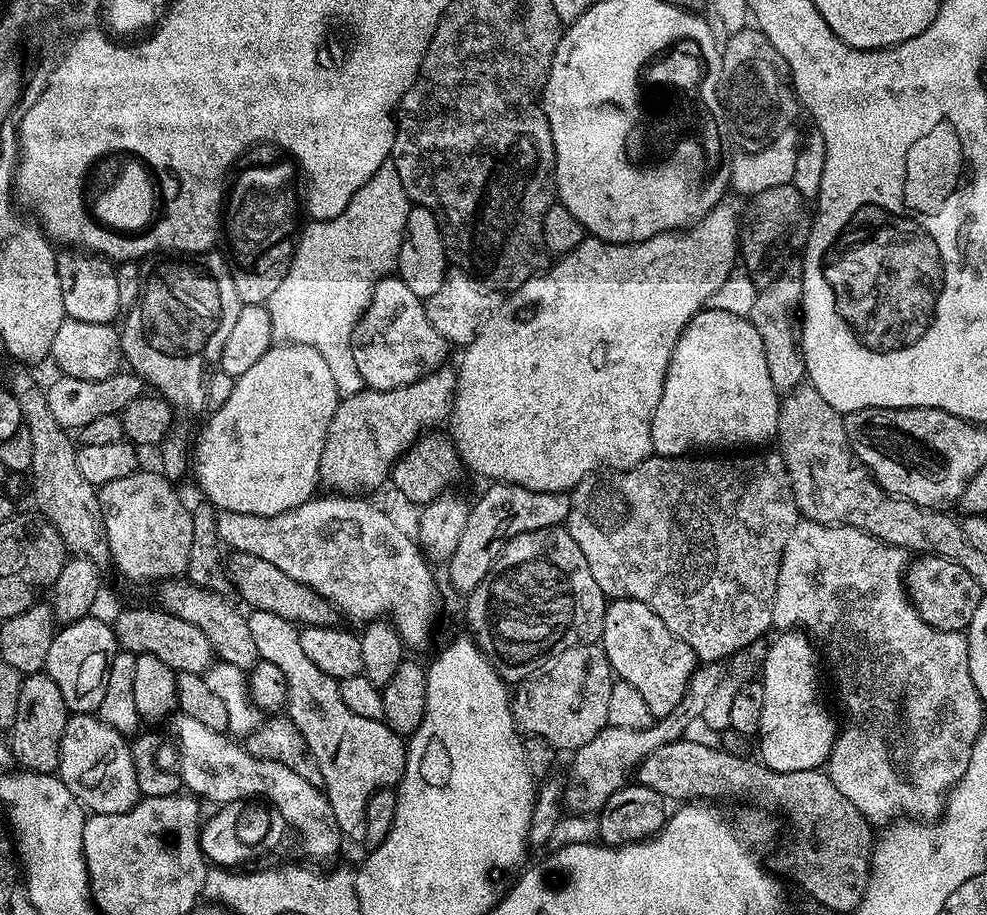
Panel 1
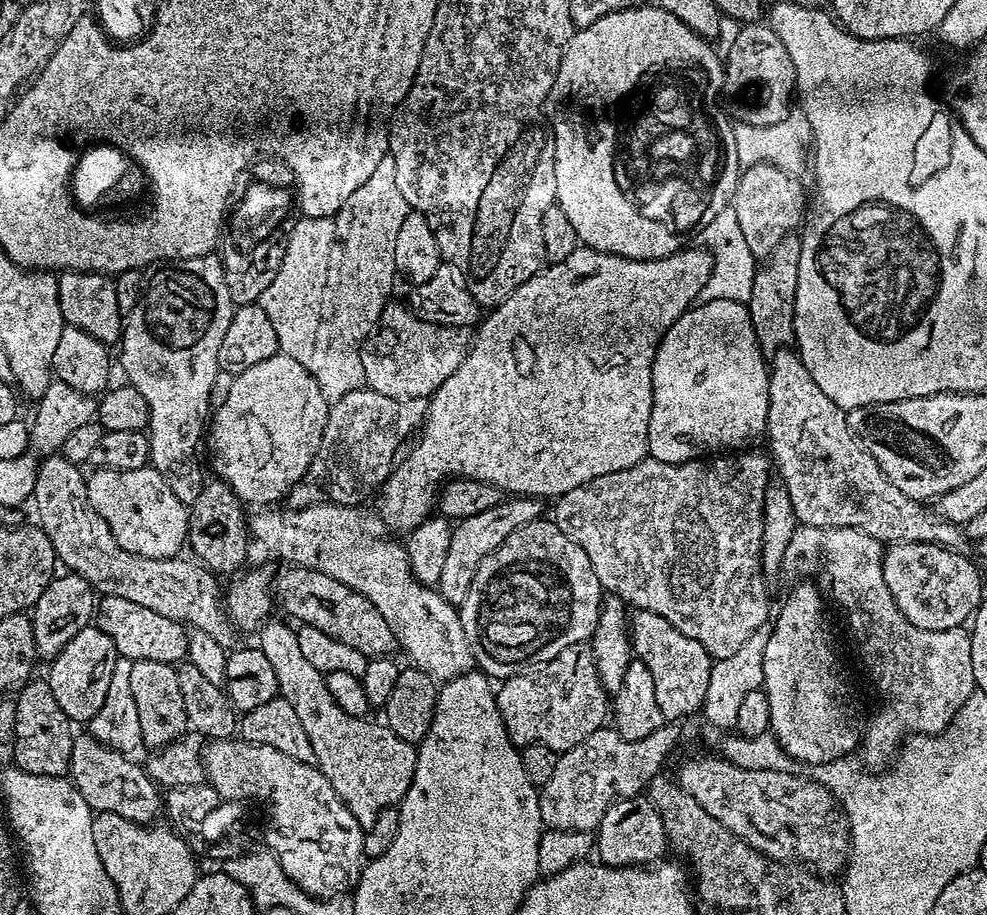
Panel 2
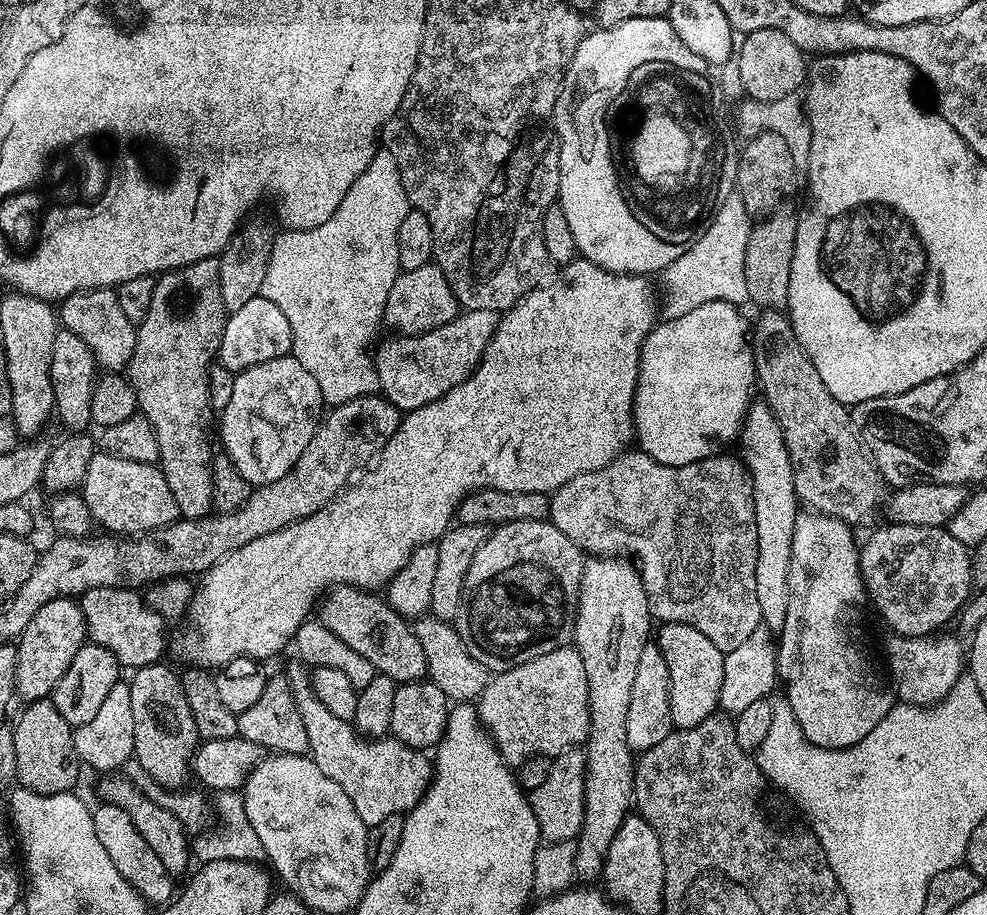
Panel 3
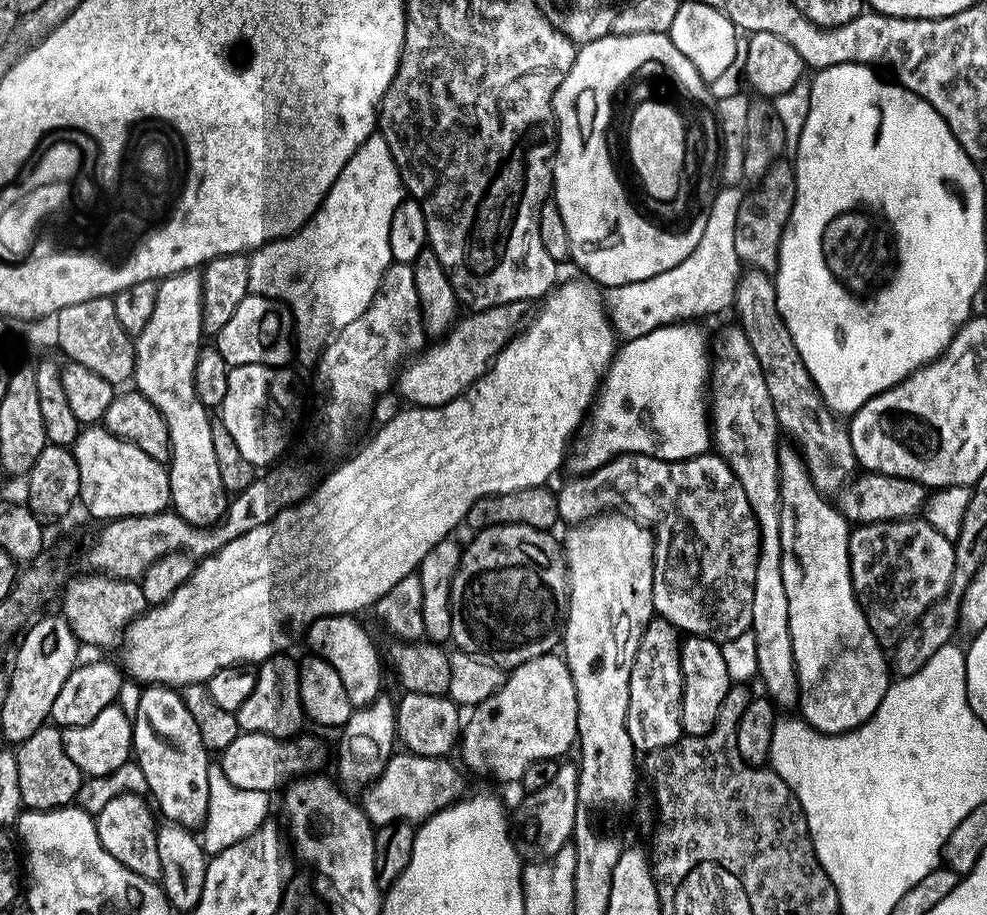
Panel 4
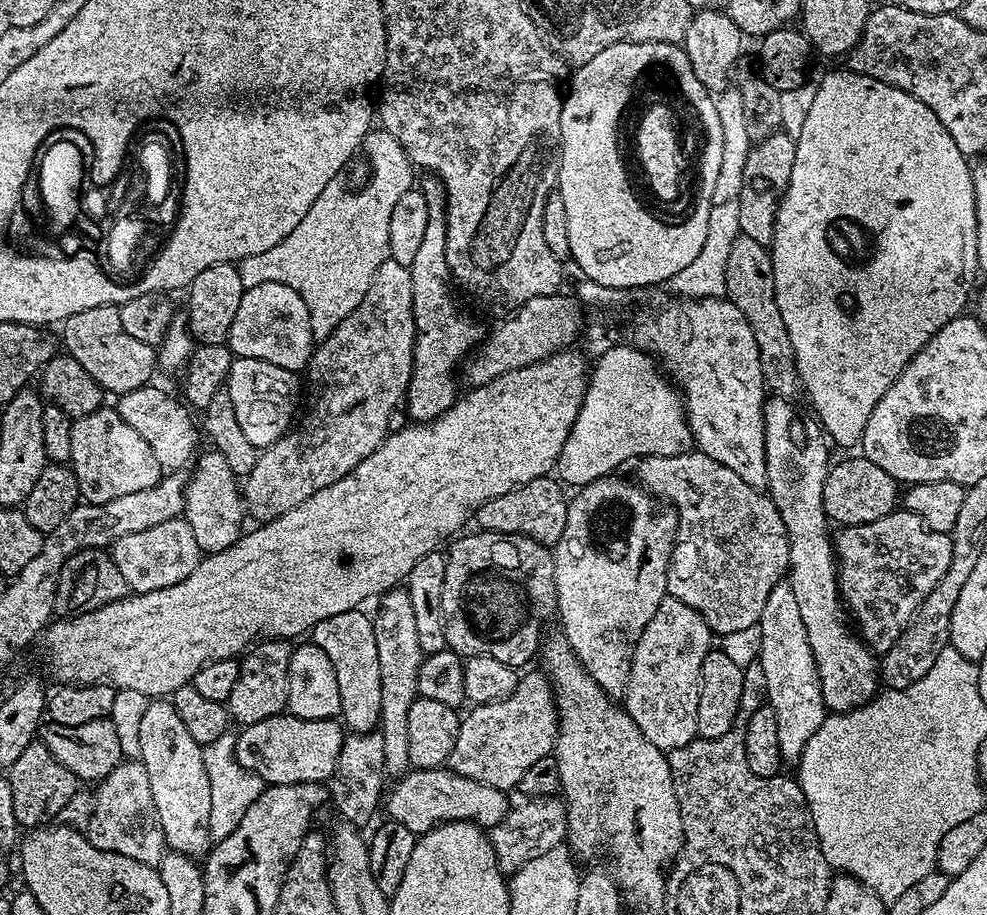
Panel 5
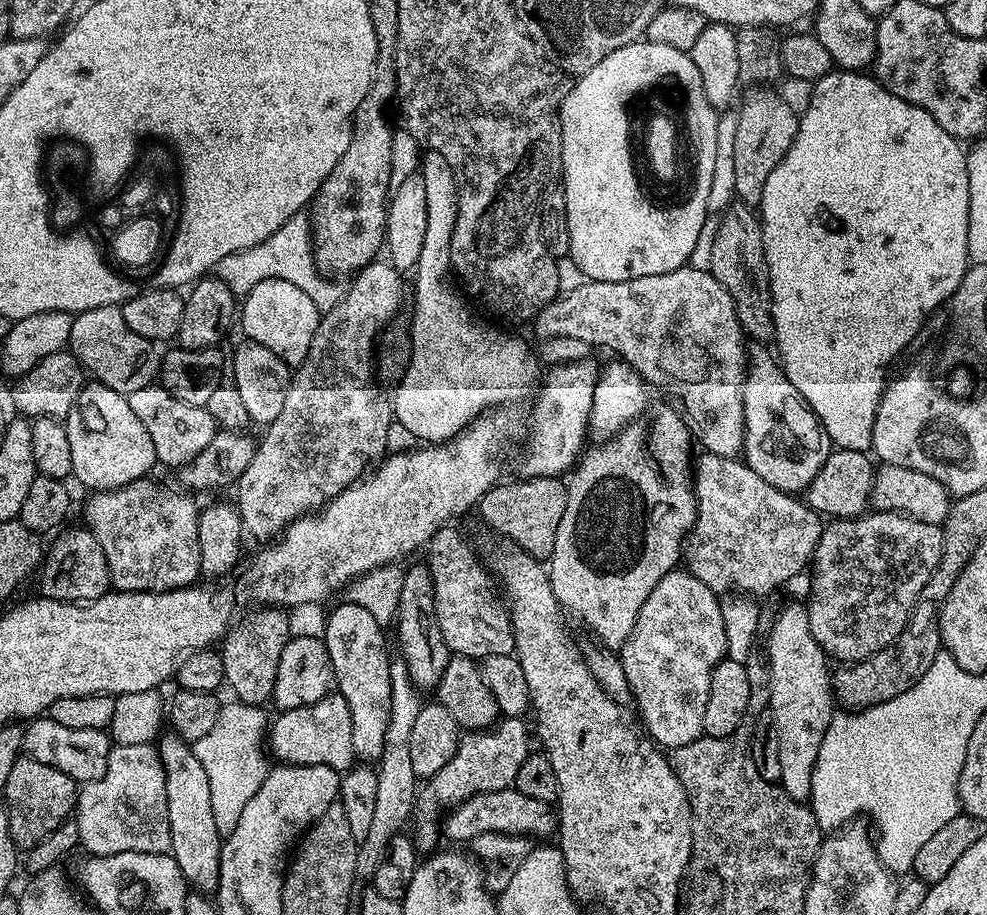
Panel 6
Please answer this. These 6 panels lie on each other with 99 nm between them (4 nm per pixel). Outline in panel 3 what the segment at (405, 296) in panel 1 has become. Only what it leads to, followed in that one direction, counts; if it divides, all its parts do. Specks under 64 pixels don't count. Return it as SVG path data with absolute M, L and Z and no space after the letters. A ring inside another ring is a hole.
M464 310L450 322L429 332L423 332L417 336L392 334L389 340L382 341L380 345L377 343L374 348L374 363L380 383L380 392L384 399L400 409L401 413L407 414L415 408L421 408L442 398L450 390L454 390L454 386L464 381L480 364L480 359L484 356L486 346L498 326L500 317L501 313L494 310Z

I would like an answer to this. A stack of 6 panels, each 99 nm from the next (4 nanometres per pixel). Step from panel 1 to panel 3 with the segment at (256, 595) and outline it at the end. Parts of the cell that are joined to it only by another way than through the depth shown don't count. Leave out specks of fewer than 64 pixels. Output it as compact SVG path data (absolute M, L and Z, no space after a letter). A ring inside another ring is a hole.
M341 584L333 587L319 601L318 618L322 626L338 634L346 646L362 654L362 658L370 658L379 675L389 676L397 685L427 677L426 654L422 650L422 642L418 642L415 627L396 613L383 595L372 590L354 588L350 584Z

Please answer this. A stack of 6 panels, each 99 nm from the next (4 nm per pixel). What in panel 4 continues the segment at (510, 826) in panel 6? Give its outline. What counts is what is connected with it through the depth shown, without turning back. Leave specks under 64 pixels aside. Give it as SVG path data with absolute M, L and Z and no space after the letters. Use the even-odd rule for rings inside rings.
M407 750L397 751L375 779L363 789L362 807L368 821L374 826L392 826L397 822L423 822L439 808L446 808L449 804L455 803L463 793L460 791L464 788L464 780L460 777L461 769L456 769L450 761L451 759L438 756L414 756Z

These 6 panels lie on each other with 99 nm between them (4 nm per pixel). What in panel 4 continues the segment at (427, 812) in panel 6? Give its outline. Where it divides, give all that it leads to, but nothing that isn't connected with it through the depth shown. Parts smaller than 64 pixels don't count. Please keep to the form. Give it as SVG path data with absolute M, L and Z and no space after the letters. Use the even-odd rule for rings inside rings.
M549 654L530 658L505 675L504 685L490 698L475 705L467 713L458 737L458 753L464 759L463 767L480 776L493 776L496 780L519 782L526 766L535 760L556 760L563 752L573 751L578 737L578 694L574 690L574 678L566 666L563 655Z

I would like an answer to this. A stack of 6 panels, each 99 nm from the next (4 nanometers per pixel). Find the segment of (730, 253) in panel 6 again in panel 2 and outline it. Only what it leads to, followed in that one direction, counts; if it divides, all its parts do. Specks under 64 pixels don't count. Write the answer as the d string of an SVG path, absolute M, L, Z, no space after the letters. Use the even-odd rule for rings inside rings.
M781 350L770 358L768 370L768 426L766 441L772 447L771 459L774 468L780 471L779 479L790 494L797 521L803 526L815 528L853 528L870 534L870 538L887 546L890 544L937 544L949 548L952 552L967 553L970 541L965 529L958 524L946 522L935 511L921 501L910 498L886 478L886 474L874 462L874 458L853 436L848 425L848 413L840 408L826 394L822 394L818 382L810 378L810 370L800 361L796 350Z

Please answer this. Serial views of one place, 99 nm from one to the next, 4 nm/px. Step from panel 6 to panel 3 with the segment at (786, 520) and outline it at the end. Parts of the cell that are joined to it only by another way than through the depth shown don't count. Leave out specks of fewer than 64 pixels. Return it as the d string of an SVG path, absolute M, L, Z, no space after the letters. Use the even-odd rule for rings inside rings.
M629 450L614 458L614 462L602 466L602 470L590 470L586 474L570 478L570 482L551 493L548 501L548 520L585 553L596 558L634 558L636 567L640 569L642 586L646 590L648 608L657 621L694 626L694 630L702 630L702 634L706 634L706 638L710 638L710 642L714 642L714 646L718 646L718 650L725 654L737 648L745 638L750 638L750 634L754 634L754 630L762 624L758 610L758 590L754 586L754 570L758 562L758 526L754 522L752 475L743 460L728 455L721 454L690 462L690 466L666 466L644 452Z

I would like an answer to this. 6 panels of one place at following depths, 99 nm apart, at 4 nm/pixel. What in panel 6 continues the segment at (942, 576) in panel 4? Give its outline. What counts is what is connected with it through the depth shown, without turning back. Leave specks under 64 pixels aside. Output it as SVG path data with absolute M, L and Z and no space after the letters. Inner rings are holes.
M872 510L855 518L836 518L825 523L824 532L820 536L820 541L816 544L816 553L810 561L812 593L809 594L808 600L806 599L810 634L814 634L814 642L818 642L818 646L824 652L824 655L833 661L840 660L836 662L855 662L878 654L878 650L889 648L898 638L898 634L902 634L902 630L912 613L912 608L916 601L920 599L926 582L930 582L930 574L934 574L934 566L938 566L938 558L942 558L943 537L944 529L941 525L927 524L921 520L915 520L912 516L905 516L903 512L877 512Z

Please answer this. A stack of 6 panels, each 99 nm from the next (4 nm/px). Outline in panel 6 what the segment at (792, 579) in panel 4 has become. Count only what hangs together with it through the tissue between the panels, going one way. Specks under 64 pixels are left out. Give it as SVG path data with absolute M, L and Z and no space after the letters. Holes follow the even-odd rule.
M753 343L748 348L748 372L744 375L744 389L742 390L742 410L744 411L744 450L743 459L765 482L770 482L778 490L789 494L803 493L814 482L814 478L828 461L828 455L834 450L832 439L824 432L816 415L810 406L794 390L790 378L786 378L784 369L780 367L779 359L771 351L767 352L765 345Z

